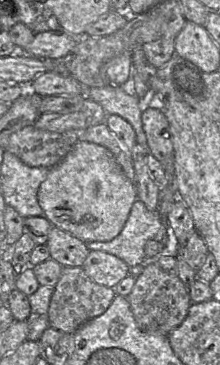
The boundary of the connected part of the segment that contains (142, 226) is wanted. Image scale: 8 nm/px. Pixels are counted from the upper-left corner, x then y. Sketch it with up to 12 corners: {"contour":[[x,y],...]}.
{"contour":[[137,198],[116,238],[87,242],[122,259],[137,277],[150,239],[166,246],[158,210]]}

